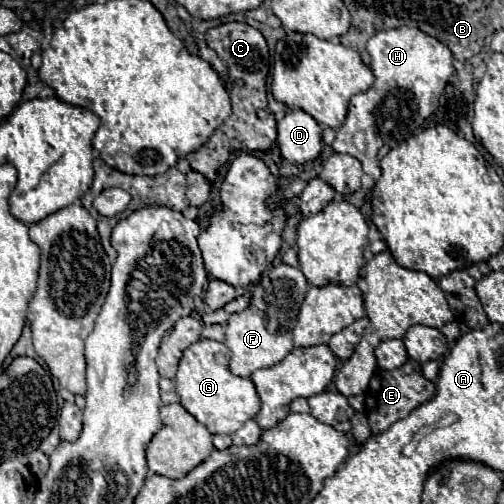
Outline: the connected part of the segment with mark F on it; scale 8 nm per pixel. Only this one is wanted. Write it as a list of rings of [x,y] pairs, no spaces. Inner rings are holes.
[[[275,261],[271,267],[267,267],[267,271],[261,275],[259,283],[253,287],[253,299],[251,305],[241,311],[241,313],[233,313],[227,321],[227,331],[225,331],[225,345],[231,351],[231,363],[229,363],[229,371],[237,377],[251,377],[253,371],[257,369],[267,369],[273,367],[277,363],[283,361],[283,357],[293,349],[293,327],[297,323],[297,313],[299,307],[305,299],[307,293],[307,279],[305,275],[297,269],[297,267],[289,267],[283,261]]]

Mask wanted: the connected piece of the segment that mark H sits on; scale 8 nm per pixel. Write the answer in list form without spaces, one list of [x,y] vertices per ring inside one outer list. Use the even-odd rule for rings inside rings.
[[[413,27],[379,31],[367,41],[367,51],[371,55],[371,71],[375,75],[375,83],[369,91],[359,93],[351,99],[345,123],[337,129],[337,137],[331,147],[337,153],[349,153],[357,157],[363,171],[379,179],[379,149],[383,145],[393,147],[409,139],[437,109],[439,95],[443,93],[453,73],[453,55],[443,43]]]

